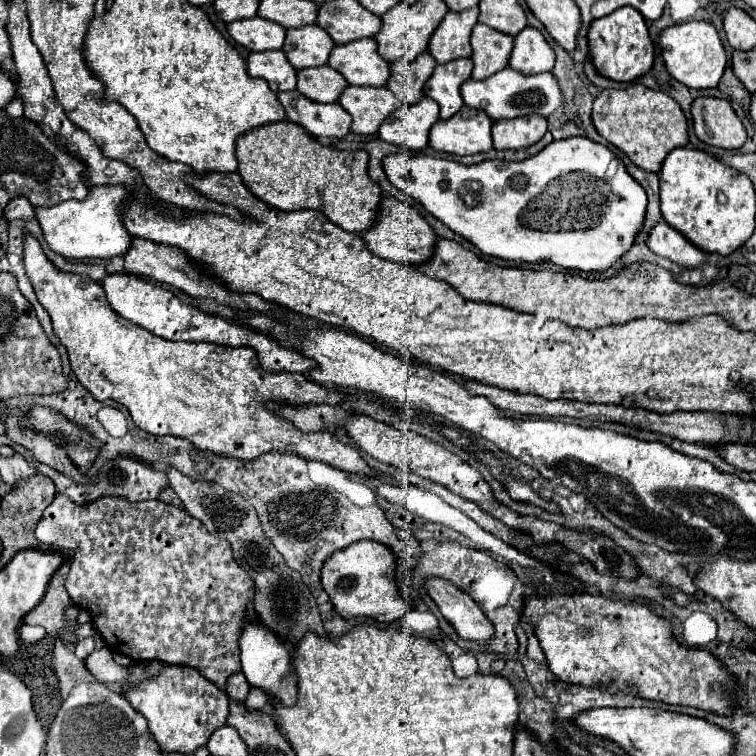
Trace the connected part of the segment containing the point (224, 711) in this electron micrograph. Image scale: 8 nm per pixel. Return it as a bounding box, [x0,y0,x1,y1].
[124,663,228,753]

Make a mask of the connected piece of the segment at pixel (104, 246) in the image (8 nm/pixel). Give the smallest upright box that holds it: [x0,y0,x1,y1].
[36,185,132,259]

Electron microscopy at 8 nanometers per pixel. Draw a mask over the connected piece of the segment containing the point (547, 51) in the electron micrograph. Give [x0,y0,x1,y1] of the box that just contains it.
[508,27,554,75]

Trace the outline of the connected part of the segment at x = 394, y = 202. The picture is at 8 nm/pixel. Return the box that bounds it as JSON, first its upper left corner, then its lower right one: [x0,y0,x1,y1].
[362,195,438,265]

